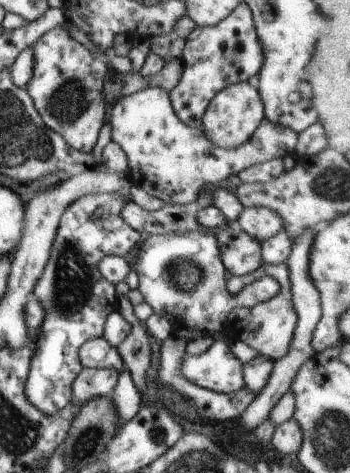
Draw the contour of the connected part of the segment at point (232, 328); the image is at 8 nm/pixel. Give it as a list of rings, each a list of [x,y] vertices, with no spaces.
[[[262,263],[259,268],[251,272],[251,274],[239,277],[230,275],[226,280],[226,291],[229,292],[229,294],[237,294],[243,287],[264,276],[272,277],[273,280],[277,281],[279,292],[277,292],[273,298],[269,298],[266,302],[255,304],[252,308],[233,308],[233,310],[227,314],[224,333],[228,342],[244,342],[246,346],[253,348],[258,355],[271,358],[271,360],[275,361],[280,360],[287,353],[298,320],[297,313],[292,304],[287,263]]]

